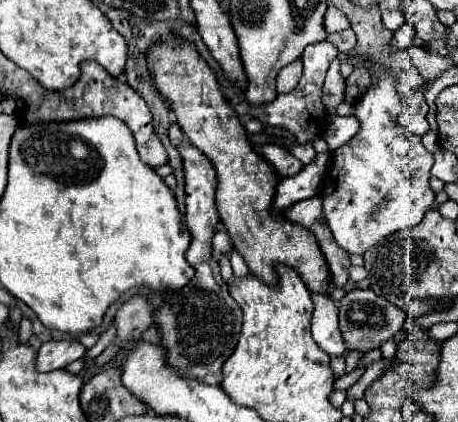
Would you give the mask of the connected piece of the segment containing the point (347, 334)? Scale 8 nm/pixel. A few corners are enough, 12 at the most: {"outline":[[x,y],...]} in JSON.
{"outline":[[372,290],[340,302],[348,350],[380,348],[406,314]]}

